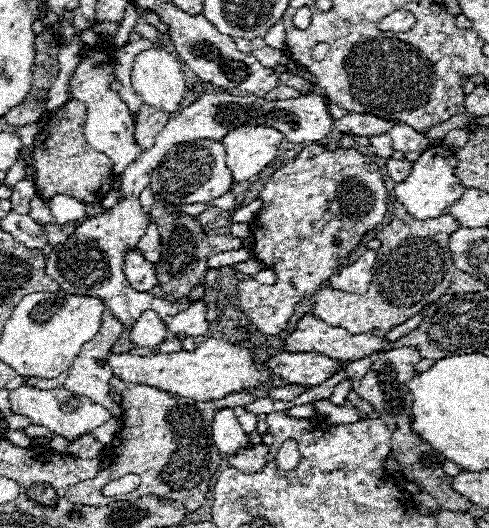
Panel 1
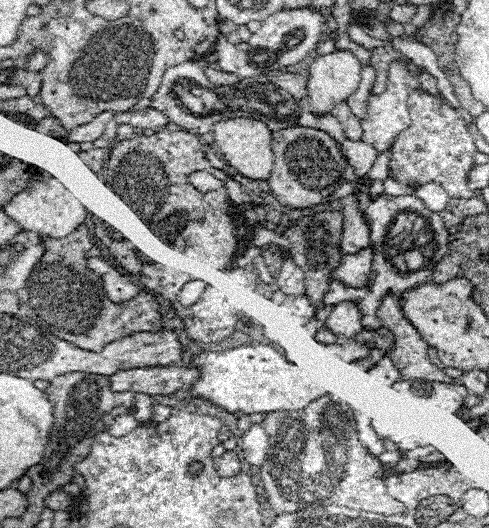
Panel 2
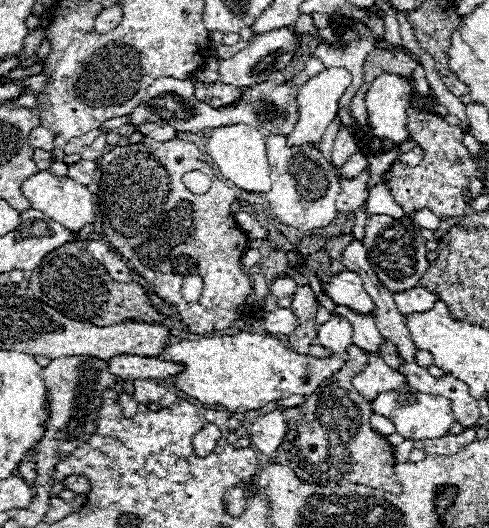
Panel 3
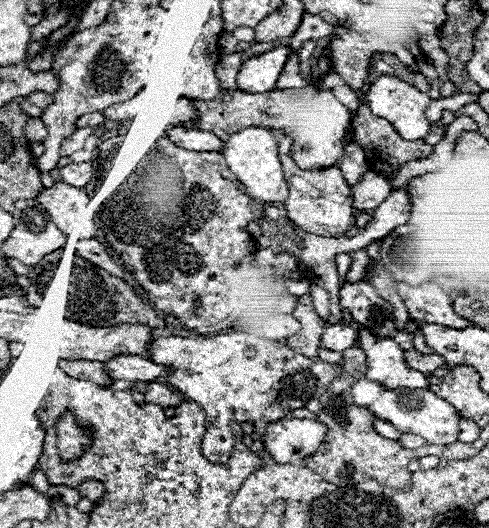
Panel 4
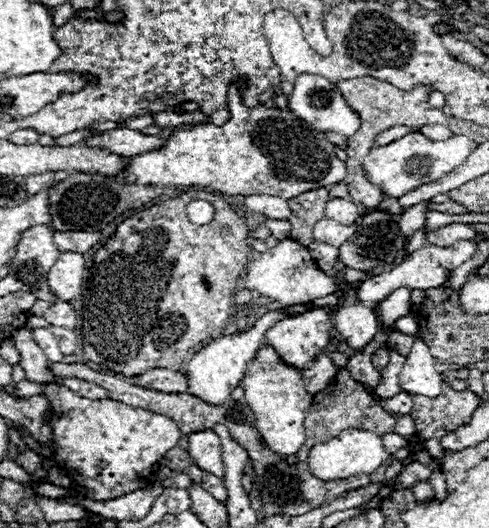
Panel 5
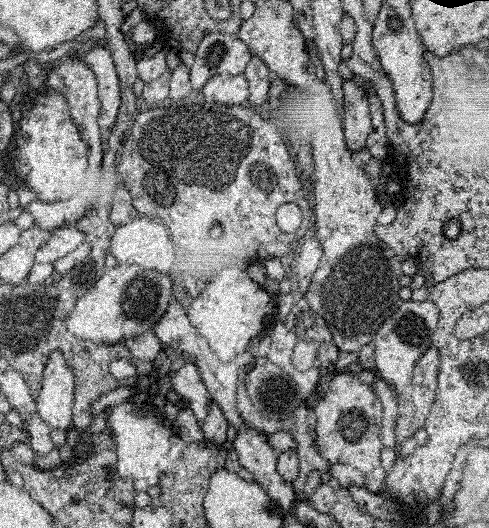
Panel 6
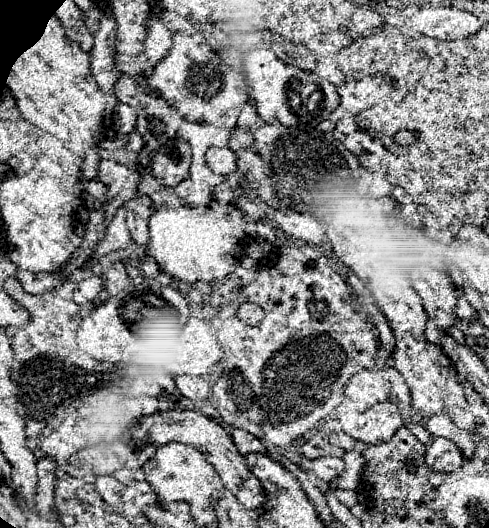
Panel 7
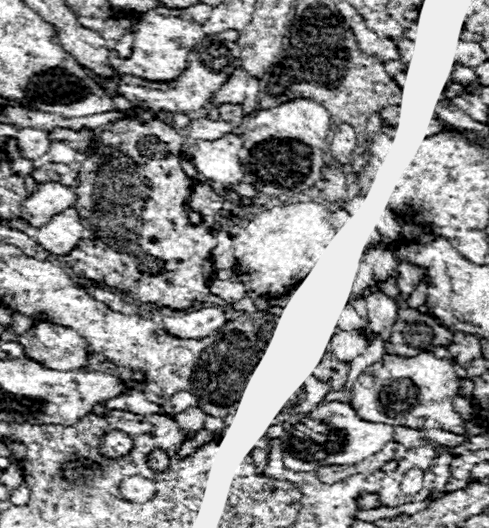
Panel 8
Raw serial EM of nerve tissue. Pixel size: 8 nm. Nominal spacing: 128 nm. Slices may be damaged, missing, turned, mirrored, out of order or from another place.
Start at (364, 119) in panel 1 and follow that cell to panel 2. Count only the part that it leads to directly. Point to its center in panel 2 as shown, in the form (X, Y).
(148, 119)

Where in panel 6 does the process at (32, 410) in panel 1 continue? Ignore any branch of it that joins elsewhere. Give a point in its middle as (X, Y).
(349, 419)

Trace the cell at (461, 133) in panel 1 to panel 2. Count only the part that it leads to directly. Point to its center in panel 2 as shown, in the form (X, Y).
(46, 128)

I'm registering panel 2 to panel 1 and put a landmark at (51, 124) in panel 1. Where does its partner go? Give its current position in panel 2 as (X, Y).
(445, 112)

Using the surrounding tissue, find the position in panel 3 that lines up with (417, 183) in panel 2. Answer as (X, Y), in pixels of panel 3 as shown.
(406, 200)

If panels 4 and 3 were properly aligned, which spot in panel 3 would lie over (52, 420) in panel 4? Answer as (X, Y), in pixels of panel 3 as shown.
(34, 412)

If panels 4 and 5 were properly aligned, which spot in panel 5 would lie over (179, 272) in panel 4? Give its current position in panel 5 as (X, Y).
(170, 245)

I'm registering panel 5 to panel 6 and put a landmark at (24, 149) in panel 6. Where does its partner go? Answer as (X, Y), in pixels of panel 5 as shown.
(112, 475)

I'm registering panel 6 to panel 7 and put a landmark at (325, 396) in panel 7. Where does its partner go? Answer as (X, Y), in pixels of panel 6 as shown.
(203, 115)

